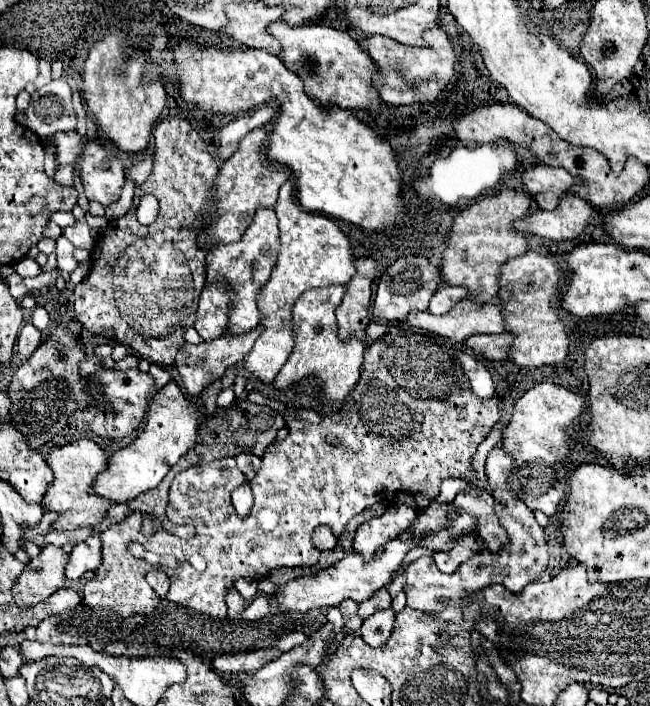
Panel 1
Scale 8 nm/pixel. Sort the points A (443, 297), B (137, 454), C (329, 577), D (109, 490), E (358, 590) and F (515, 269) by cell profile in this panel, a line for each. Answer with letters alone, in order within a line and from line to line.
A
B D
C E
F

